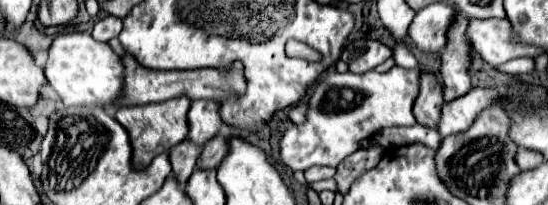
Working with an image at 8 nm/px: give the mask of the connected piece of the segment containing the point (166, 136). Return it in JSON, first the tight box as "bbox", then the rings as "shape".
{"bbox":[115,97,191,169],"shape":[[[175,97],[163,103],[151,103],[151,105],[137,105],[137,107],[121,107],[117,109],[115,119],[127,129],[131,147],[133,147],[133,169],[145,169],[153,157],[159,153],[169,151],[173,145],[181,143],[187,137],[187,111],[191,107],[191,101],[183,97]]]}

